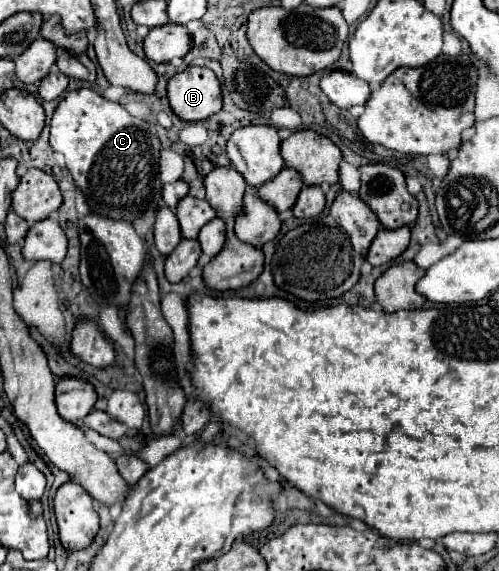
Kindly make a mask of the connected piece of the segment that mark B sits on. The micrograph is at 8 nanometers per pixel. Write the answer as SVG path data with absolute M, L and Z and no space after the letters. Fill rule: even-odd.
M190 66L168 80L168 100L180 120L206 120L222 108L222 92L210 68Z

